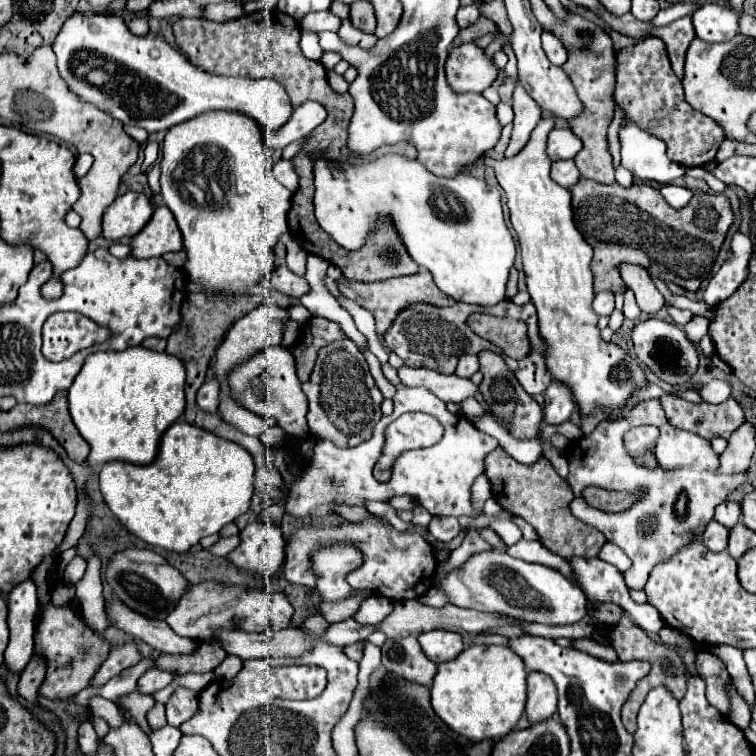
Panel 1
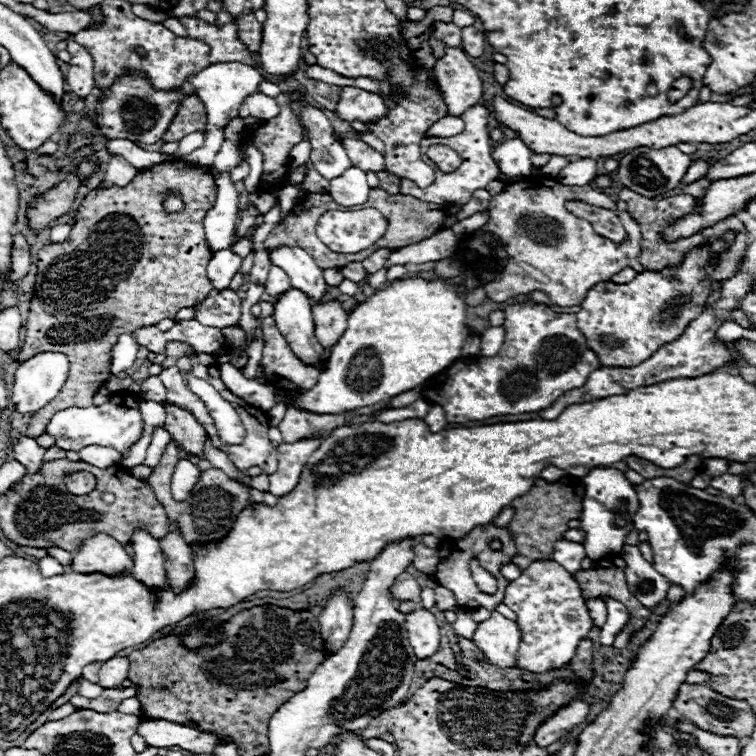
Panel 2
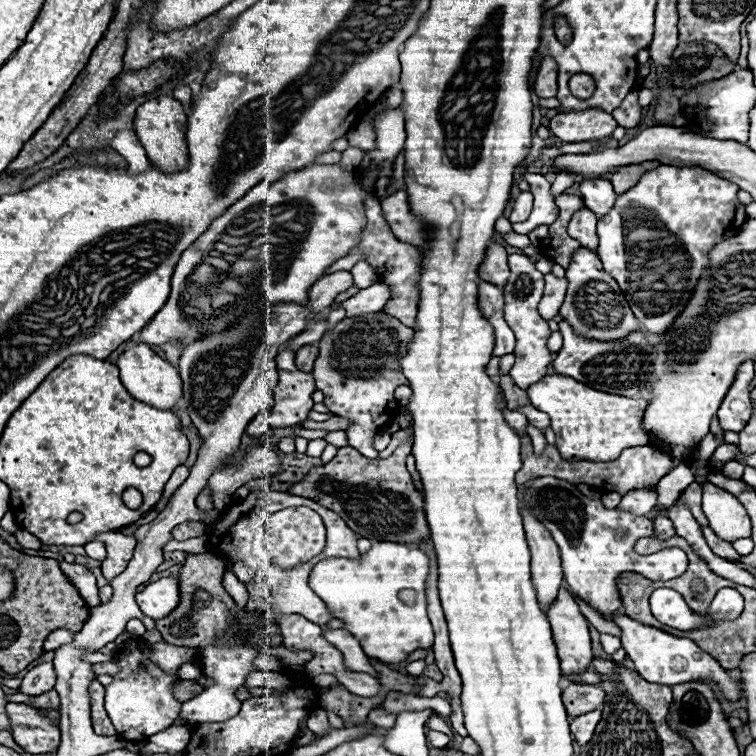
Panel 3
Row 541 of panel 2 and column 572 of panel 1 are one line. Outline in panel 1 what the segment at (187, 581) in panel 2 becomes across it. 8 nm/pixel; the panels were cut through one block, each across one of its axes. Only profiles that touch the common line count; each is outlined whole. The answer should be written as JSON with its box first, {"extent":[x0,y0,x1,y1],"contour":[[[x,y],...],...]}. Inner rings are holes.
{"extent":[550,160,580,188],"contour":[[[556,160],[552,162],[552,172],[550,172],[552,180],[558,182],[562,188],[570,188],[572,184],[578,182],[580,172],[574,166],[574,160]]]}

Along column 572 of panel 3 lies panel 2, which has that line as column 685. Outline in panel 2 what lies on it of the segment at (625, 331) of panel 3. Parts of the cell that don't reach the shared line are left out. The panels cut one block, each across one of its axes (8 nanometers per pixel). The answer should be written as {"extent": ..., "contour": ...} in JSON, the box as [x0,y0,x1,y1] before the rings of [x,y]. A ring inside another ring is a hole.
{"extent":[578,232,736,368],"contour":[[[726,232],[718,240],[706,242],[702,248],[692,248],[680,266],[662,270],[646,270],[630,284],[600,282],[594,284],[582,300],[578,316],[578,330],[584,334],[586,344],[600,360],[600,366],[630,368],[650,358],[662,344],[676,340],[694,318],[704,312],[706,300],[712,292],[710,276],[704,266],[710,258],[718,258],[734,242],[736,232]]]}

